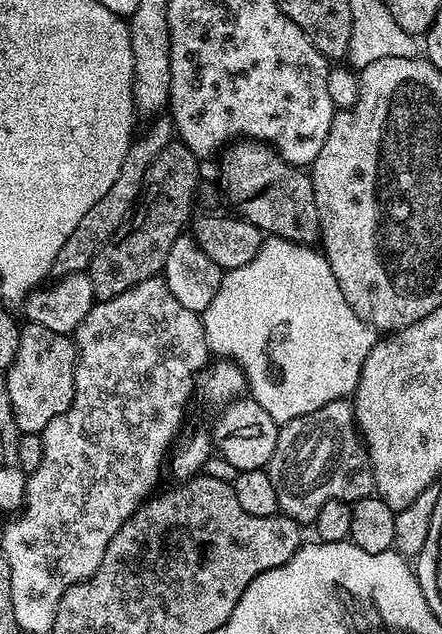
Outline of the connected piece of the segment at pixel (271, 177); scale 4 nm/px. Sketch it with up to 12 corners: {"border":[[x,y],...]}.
{"border":[[242,138],[219,155],[239,217],[312,246],[320,213],[312,175],[276,147]]}

